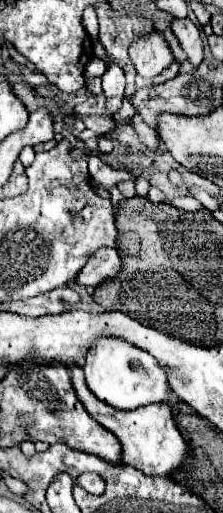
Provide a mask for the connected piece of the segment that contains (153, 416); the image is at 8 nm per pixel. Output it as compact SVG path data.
M73 365L69 371L71 371L71 381L77 391L77 397L85 405L89 415L93 415L95 421L99 421L105 429L115 433L115 437L121 441L125 465L131 465L145 475L159 475L159 477L169 477L173 471L177 471L185 465L185 461L189 459L187 443L185 443L181 431L177 429L177 423L175 423L175 417L173 417L169 405L157 403L157 405L147 405L147 407L133 409L133 411L111 409L111 405L103 405L103 401L97 401L97 397L93 397L93 393L89 393L81 367Z

